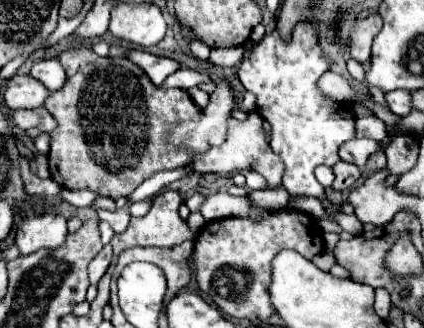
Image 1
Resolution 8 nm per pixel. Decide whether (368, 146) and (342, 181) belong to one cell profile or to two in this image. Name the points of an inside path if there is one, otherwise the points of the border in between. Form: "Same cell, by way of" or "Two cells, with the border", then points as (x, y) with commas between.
Two cells, with the border (339, 161), (355, 164), (363, 173)

